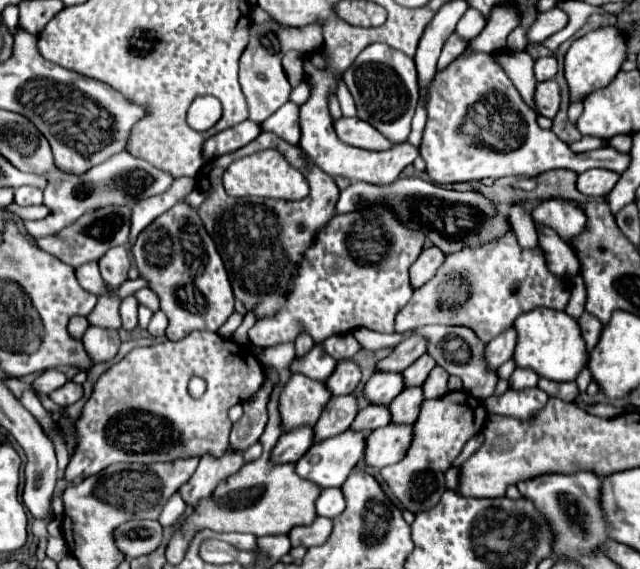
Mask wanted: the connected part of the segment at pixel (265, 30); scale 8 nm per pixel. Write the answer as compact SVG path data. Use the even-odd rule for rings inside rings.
M252 23L250 25L250 43L240 57L240 85L246 95L252 121L256 123L266 121L274 111L278 111L288 101L288 97L290 101L296 101L298 105L306 103L306 97L310 97L310 85L302 81L290 95L290 83L282 69L282 55L288 49L318 51L322 43L324 43L324 37L322 37L322 29L318 23L306 25L306 27L288 27L288 29L284 29L280 23L270 23L270 25Z

